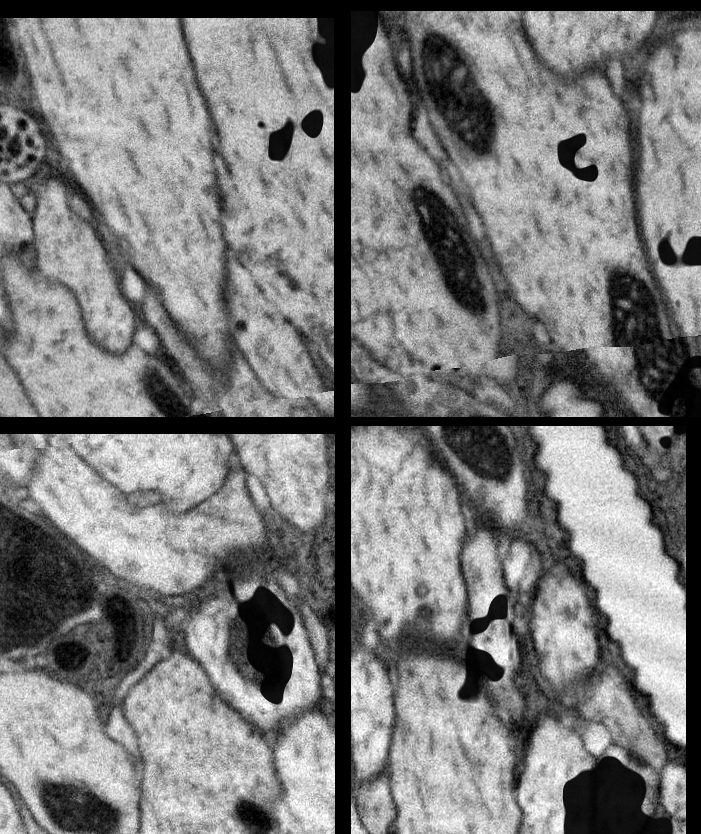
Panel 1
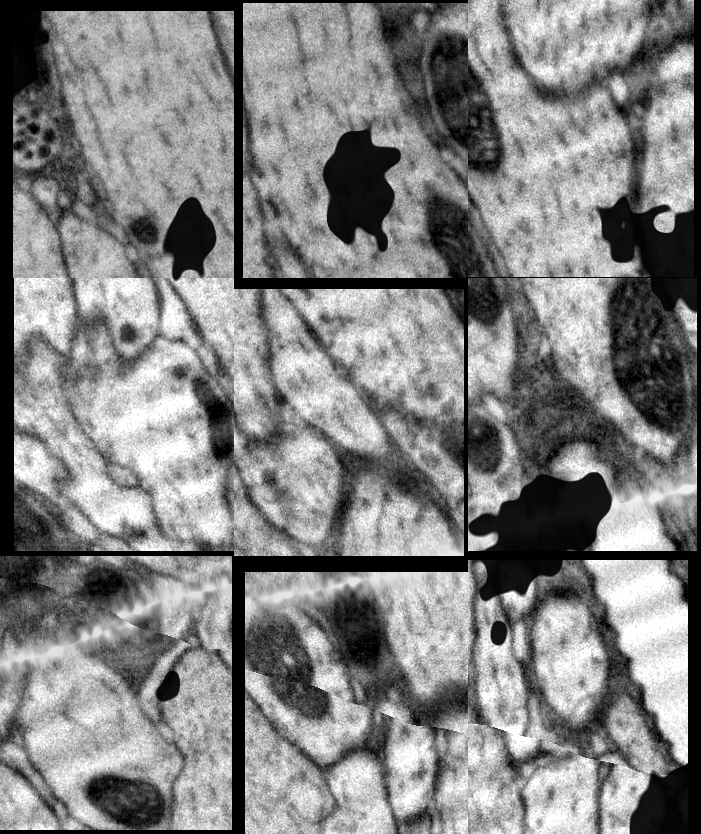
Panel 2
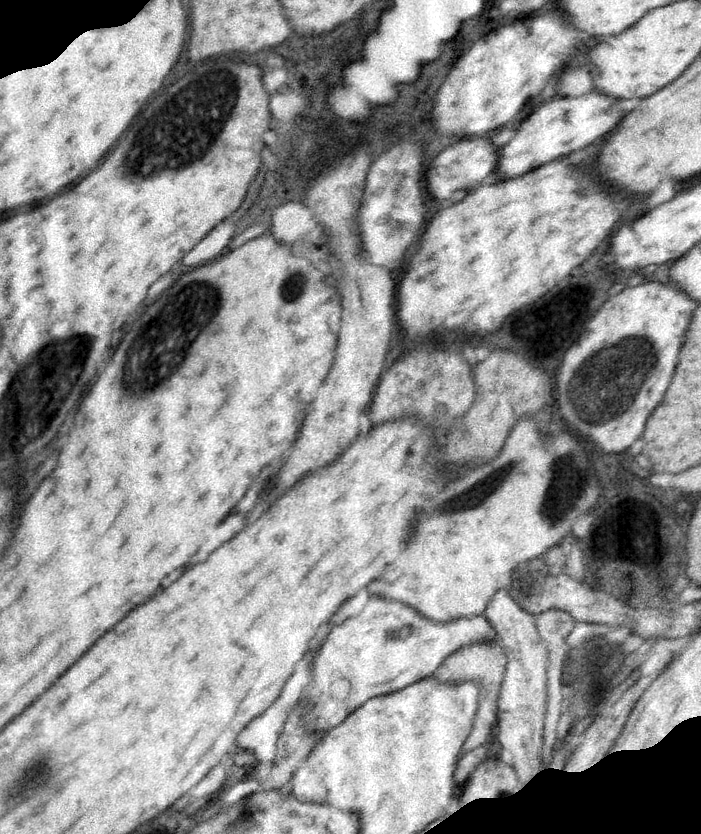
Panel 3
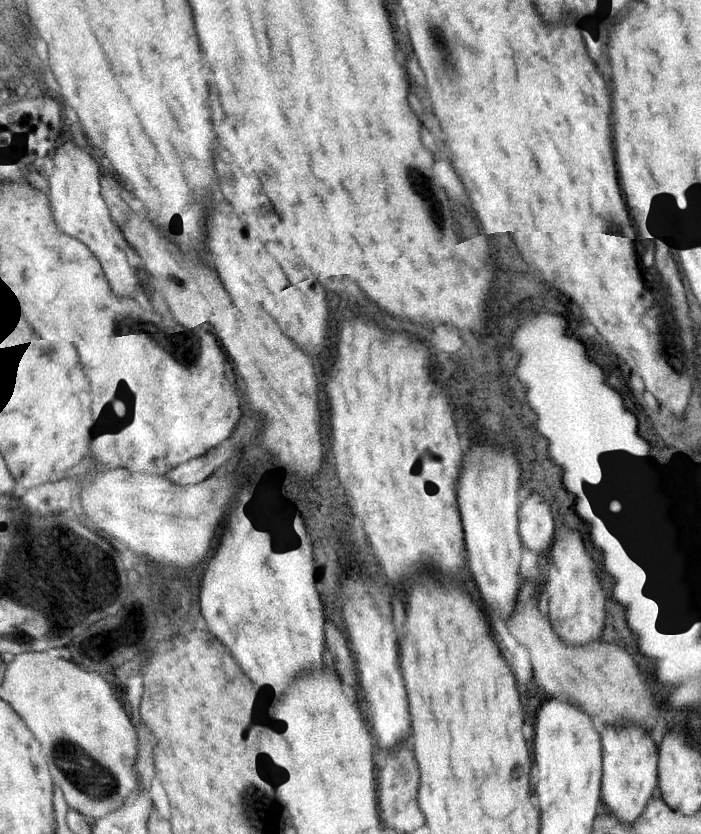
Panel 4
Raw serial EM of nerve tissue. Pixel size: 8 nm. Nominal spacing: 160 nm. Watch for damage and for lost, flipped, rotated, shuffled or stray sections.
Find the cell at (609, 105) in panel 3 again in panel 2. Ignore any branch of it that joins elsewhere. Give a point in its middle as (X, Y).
(501, 691)

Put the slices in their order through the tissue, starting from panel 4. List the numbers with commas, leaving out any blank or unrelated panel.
4, 1, 2, 3

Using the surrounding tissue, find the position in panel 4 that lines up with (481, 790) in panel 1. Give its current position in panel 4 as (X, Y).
(501, 794)

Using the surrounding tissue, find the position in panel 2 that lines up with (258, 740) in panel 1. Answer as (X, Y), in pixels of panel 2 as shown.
(292, 740)

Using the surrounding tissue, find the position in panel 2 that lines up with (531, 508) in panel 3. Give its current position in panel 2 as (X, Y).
(189, 538)

